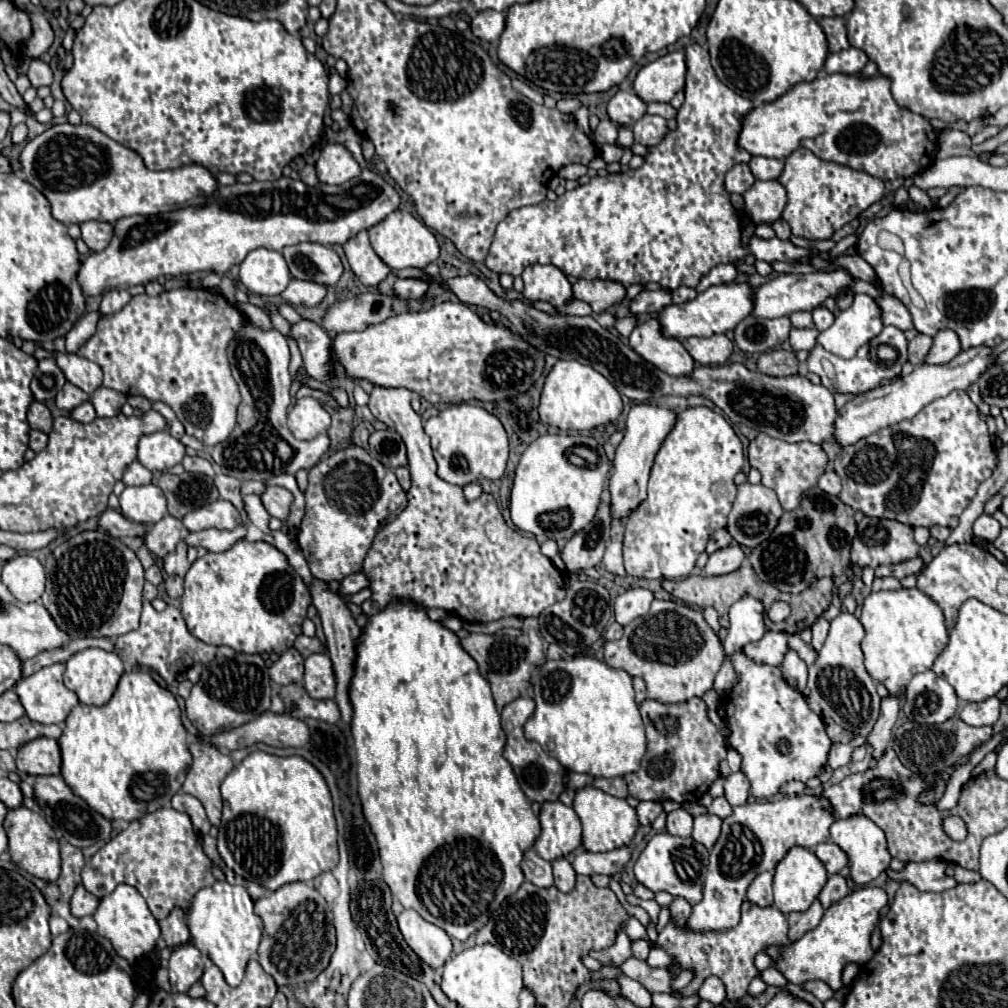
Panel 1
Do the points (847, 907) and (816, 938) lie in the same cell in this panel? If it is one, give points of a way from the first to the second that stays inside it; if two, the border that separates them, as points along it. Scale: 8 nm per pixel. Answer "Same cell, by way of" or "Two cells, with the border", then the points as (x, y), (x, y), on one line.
Same cell, by way of (843, 924), (823, 925)

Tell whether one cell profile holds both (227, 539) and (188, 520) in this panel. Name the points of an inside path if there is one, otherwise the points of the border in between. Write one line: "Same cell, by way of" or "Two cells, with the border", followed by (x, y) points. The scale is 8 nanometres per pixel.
Two cells, with the border (186, 532), (204, 531), (205, 529), (210, 528), (229, 530), (235, 528), (236, 524), (240, 522)

